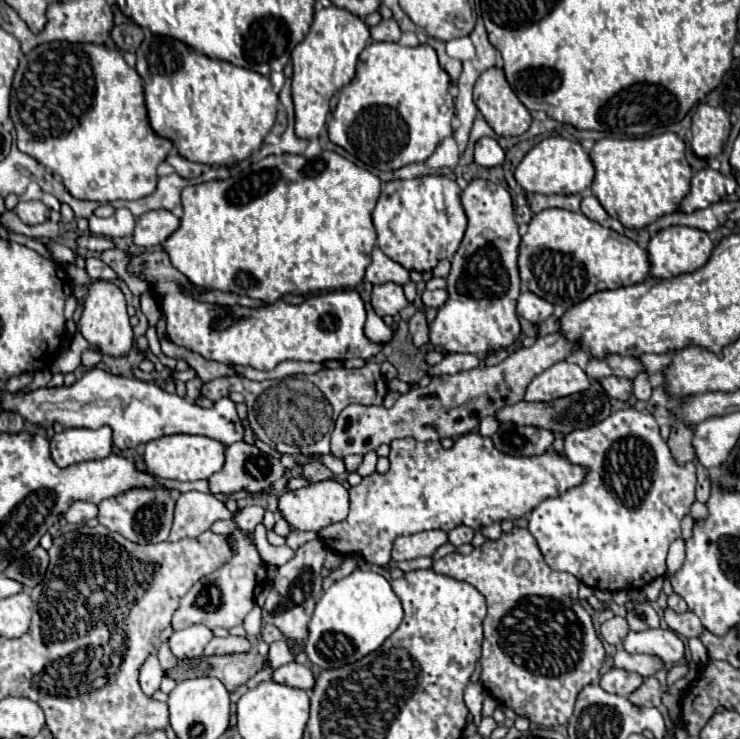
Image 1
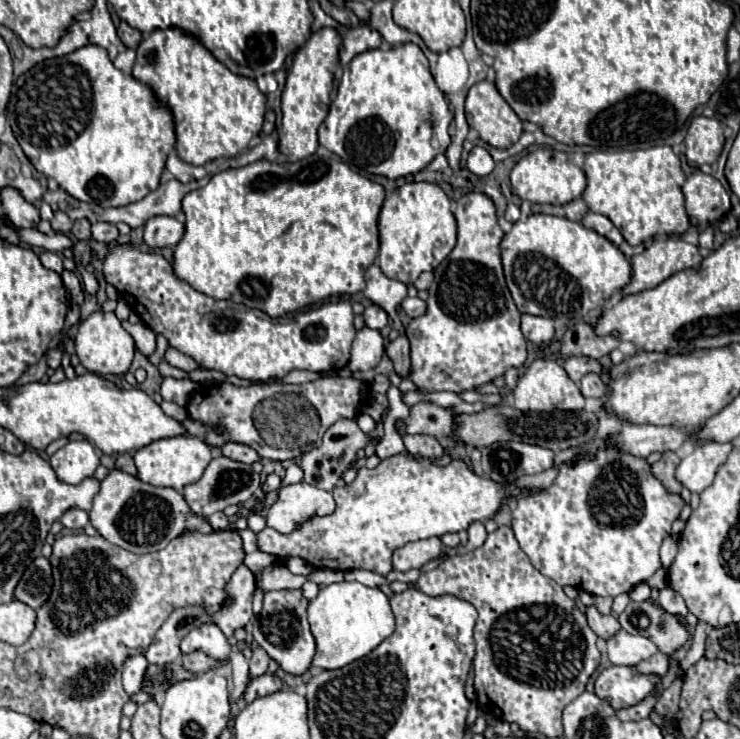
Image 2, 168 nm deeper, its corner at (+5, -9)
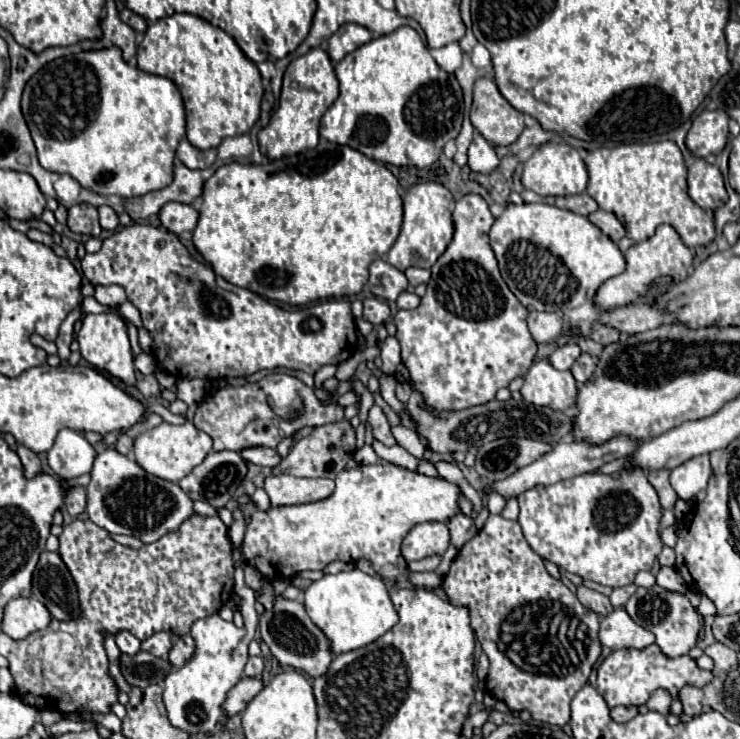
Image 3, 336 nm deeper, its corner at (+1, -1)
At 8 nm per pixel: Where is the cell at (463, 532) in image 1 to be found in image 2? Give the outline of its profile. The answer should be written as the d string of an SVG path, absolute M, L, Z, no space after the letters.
M460 531L460 533L448 533L448 535L444 535L444 537L442 537L442 543L444 543L446 547L464 545L466 541L468 541L468 535L466 535L464 531Z

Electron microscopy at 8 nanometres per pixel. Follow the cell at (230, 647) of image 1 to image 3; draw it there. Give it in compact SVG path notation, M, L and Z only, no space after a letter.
M190 635L178 637L168 653L168 661L170 661L172 669L182 667L182 663L186 663L186 659L190 659L192 653L194 653L194 639Z

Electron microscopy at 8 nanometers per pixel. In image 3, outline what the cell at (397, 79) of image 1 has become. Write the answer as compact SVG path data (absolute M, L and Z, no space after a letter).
M398 27L392 35L382 35L382 37L376 37L372 39L370 43L358 47L356 51L348 53L342 61L336 63L334 67L336 71L336 77L340 81L340 97L332 103L332 107L324 113L322 121L320 121L320 135L332 143L338 143L338 145L348 145L360 153L364 153L366 157L374 159L374 161L382 161L382 163L390 163L390 165L398 165L398 167L406 167L406 165L414 165L414 167L430 167L442 153L442 147L450 141L450 139L456 139L460 127L462 127L462 117L464 117L464 99L462 99L462 91L456 91L452 85L448 85L446 81L448 79L440 79L440 67L438 63L430 57L422 37L412 29L412 27Z

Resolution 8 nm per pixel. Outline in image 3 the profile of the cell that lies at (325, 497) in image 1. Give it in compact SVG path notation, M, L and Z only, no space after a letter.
M294 475L266 477L264 489L274 507L278 505L298 505L326 499L334 491L332 479L306 479Z

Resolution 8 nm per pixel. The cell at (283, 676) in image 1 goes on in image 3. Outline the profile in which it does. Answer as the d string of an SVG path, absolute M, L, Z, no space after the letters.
M250 677L240 679L240 681L228 691L228 695L226 695L226 701L224 701L224 705L222 705L224 713L226 713L228 717L234 717L236 713L244 711L246 705L248 705L248 701L250 701L260 689L262 689L262 681L260 681L260 679L250 679Z

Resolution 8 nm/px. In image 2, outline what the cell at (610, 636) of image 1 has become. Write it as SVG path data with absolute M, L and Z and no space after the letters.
M588 607L586 617L588 617L590 629L592 629L600 639L604 639L604 641L608 641L610 637L614 637L614 635L620 631L618 619L612 617L612 615L600 615L596 607Z

